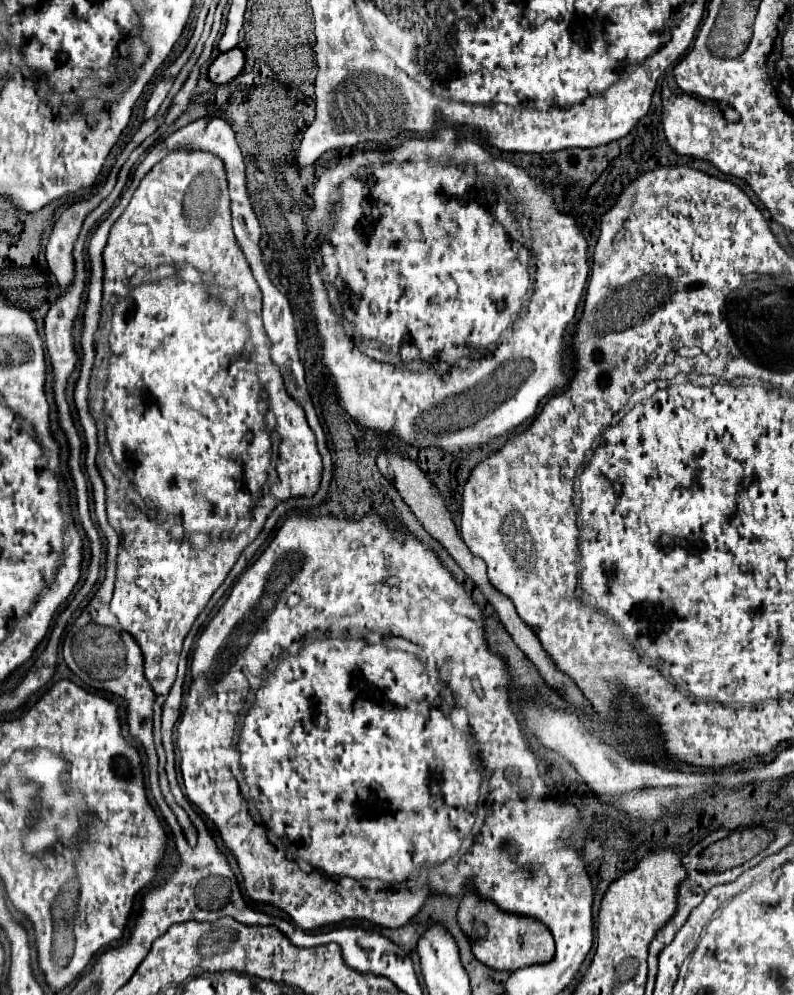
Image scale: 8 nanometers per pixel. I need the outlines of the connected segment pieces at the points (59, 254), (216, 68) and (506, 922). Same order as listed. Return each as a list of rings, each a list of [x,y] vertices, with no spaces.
[[[102,188],[90,200],[76,202],[66,212],[62,212],[58,222],[54,224],[54,230],[52,230],[48,246],[46,246],[46,260],[48,260],[48,266],[50,266],[52,274],[58,280],[58,286],[60,286],[62,294],[66,294],[66,290],[70,288],[70,284],[74,280],[72,250],[74,250],[74,242],[80,234],[82,222],[110,194],[110,190],[112,188]]]
[[[232,48],[232,50],[220,54],[212,62],[212,66],[208,70],[208,76],[214,84],[228,84],[230,80],[234,80],[242,72],[244,64],[246,64],[244,52],[240,48]]]
[[[474,894],[462,898],[456,920],[466,934],[476,960],[492,970],[514,972],[534,964],[548,964],[554,958],[554,940],[546,926],[540,926],[540,922],[532,918],[500,912],[492,902],[480,900]]]

